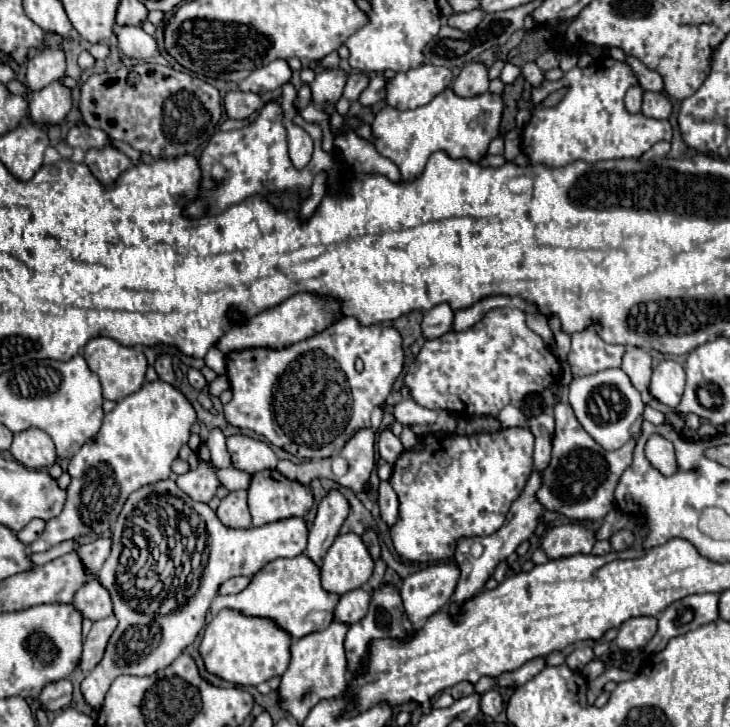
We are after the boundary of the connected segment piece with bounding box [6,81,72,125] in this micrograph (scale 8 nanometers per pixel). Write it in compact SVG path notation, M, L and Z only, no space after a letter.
M14 81L6 85L10 93L22 93L30 101L30 117L36 123L60 123L72 109L72 89L62 81L54 81L44 89L32 91L28 85Z

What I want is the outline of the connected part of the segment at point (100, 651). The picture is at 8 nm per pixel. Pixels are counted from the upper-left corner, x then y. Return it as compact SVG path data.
M110 615L106 619L98 619L94 621L90 633L86 635L86 641L84 641L84 651L82 651L82 661L80 661L80 669L84 673L90 673L102 659L104 655L104 649L106 649L106 643L110 639L110 635L114 633L116 629L116 617Z

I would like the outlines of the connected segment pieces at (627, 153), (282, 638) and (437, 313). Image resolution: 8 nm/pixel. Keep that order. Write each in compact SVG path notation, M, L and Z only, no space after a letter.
M606 59L606 63L594 63L586 69L574 67L572 71L566 73L564 79L560 81L546 81L540 89L532 89L532 101L534 105L542 103L550 93L556 89L566 87L566 95L562 101L554 107L538 107L534 109L534 115L528 123L528 139L526 139L526 129L524 129L524 139L522 139L522 151L530 157L534 165L546 165L552 169L566 167L574 161L602 161L602 159L638 159L642 153L646 153L656 141L670 141L672 139L672 127L668 121L656 121L648 119L642 113L630 115L624 107L624 95L630 85L636 85L638 79L634 77L632 69L626 63Z
M222 609L204 629L200 653L204 657L206 669L210 673L222 677L224 681L230 681L234 685L258 685L258 683L272 679L274 675L282 675L288 669L288 665L290 665L290 643L292 643L292 637L282 627L278 627L272 619L248 617L248 615L242 615L234 609Z
M440 303L426 311L424 321L422 321L422 333L426 339L436 339L438 335L444 335L446 331L452 329L454 323L454 311L448 303Z

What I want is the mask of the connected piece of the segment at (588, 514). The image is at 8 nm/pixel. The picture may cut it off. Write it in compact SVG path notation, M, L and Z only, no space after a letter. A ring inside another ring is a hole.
M568 401L554 405L556 433L552 447L552 461L542 473L542 487L538 491L538 501L544 509L558 511L574 521L598 521L604 519L610 509L614 509L614 489L620 475L630 465L636 437L616 451L602 449L578 423Z

